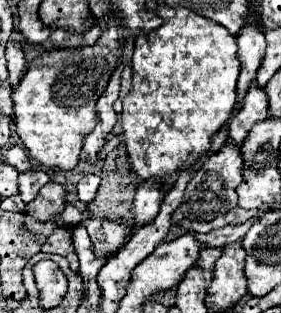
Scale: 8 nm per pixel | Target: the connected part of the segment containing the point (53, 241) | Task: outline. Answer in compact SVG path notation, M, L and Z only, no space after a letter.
M56 229L46 239L46 243L42 245L42 251L44 253L56 253L56 255L66 257L68 263L70 263L70 269L72 271L78 271L78 259L74 255L74 249L72 249L72 243L70 243L70 231L68 229Z

